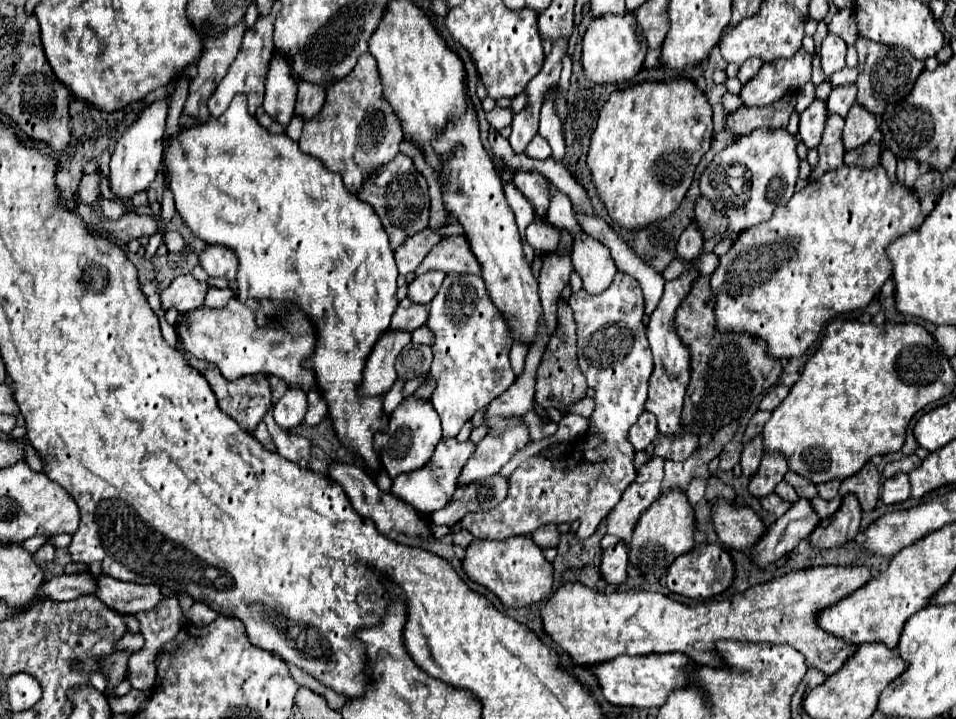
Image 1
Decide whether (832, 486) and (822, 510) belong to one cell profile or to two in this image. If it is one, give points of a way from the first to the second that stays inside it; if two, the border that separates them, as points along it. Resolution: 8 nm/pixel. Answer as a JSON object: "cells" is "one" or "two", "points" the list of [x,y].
{"cells":"two","points":[[818,496],[823,497],[828,501],[831,501],[832,499],[837,498],[839,494]]}

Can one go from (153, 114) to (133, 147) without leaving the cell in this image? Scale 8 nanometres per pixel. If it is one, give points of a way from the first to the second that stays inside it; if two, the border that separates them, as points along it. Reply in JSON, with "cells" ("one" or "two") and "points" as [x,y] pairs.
{"cells":"one","points":[[146,131]]}

